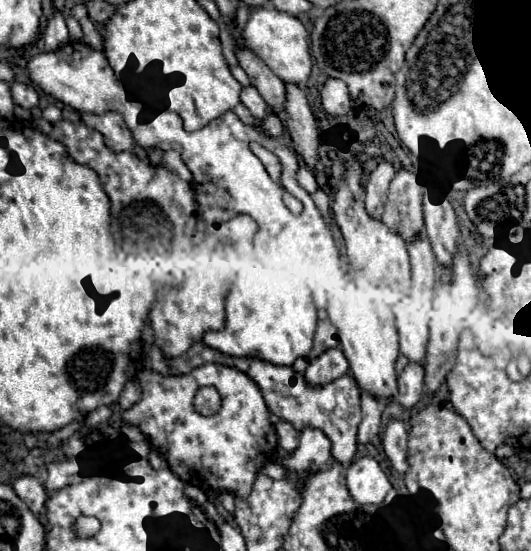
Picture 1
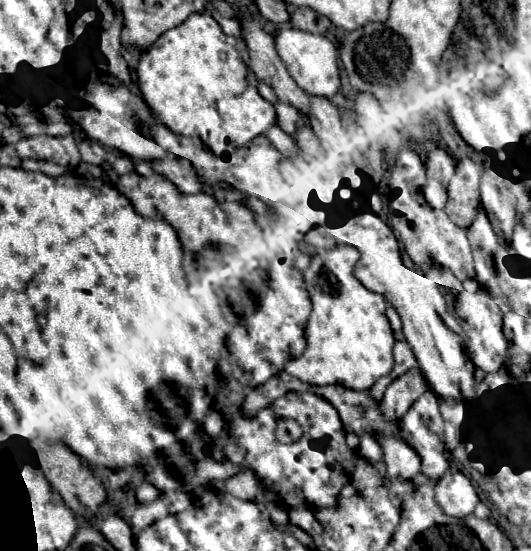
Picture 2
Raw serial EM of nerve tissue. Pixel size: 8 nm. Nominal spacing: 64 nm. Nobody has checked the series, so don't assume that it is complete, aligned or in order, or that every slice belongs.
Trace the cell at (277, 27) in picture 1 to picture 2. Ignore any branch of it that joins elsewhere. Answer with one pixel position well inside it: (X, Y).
(312, 60)

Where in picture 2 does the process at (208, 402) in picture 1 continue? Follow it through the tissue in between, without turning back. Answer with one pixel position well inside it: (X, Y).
(288, 431)

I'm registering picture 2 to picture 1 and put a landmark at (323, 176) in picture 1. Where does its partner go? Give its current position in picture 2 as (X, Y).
(381, 179)

